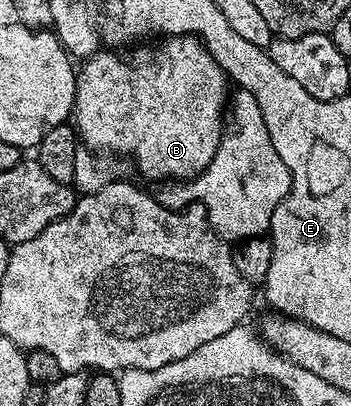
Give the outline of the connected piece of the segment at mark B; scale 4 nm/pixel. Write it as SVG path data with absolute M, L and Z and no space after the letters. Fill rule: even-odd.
M173 35L171 37L161 38L151 45L136 45L131 49L105 49L97 51L96 54L90 55L87 59L83 60L76 77L74 126L78 132L79 142L87 150L93 153L111 153L116 157L129 155L136 162L137 169L148 179L191 181L208 168L220 144L220 137L226 130L226 100L230 95L228 87L230 88L228 76L224 74L224 71L218 65L218 61L214 61L212 54L204 48L203 43L195 35Z

